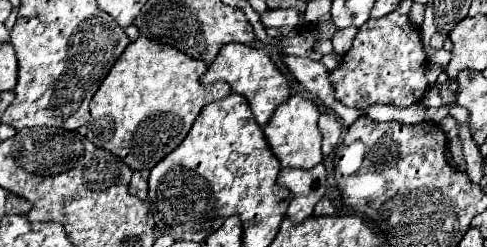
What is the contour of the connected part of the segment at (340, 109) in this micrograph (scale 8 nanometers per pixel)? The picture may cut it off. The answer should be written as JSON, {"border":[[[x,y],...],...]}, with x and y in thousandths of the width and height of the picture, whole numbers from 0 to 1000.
{"border":[[[585,223],[581,231],[585,263],[598,279],[598,296],[606,304],[606,320],[643,385],[651,385],[671,441],[680,441],[713,514],[741,474],[745,457],[708,433],[700,409],[688,401],[688,360],[676,328],[676,287],[667,279],[667,263],[659,247],[639,247],[630,231],[602,231],[602,223]]]}

